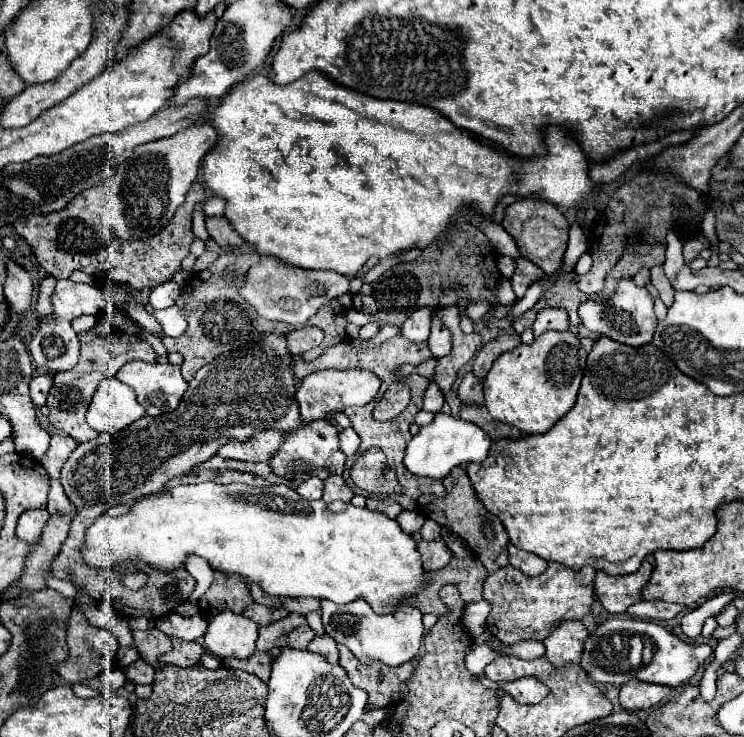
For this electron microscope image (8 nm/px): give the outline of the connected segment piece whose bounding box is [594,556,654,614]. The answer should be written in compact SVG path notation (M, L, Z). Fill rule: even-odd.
M646 556L642 566L634 574L610 576L610 574L598 570L596 576L594 576L596 598L600 600L600 604L610 614L626 612L628 606L632 606L632 604L642 600L640 592L646 586L646 582L650 580L652 568L654 568L654 560L652 560L652 556Z

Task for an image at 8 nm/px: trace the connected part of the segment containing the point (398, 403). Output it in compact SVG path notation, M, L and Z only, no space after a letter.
M396 382L386 390L382 400L376 404L374 418L376 420L392 420L408 406L408 402L410 402L410 392L408 392L406 384Z

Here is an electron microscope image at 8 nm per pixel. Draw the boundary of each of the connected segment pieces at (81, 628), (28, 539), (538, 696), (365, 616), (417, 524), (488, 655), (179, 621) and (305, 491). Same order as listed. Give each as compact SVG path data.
M80 608L72 610L72 616L68 620L66 640L68 640L68 648L70 648L68 660L62 662L62 664L56 664L54 670L68 682L80 682L80 680L86 680L86 678L100 676L104 672L104 668L112 664L112 658L116 658L116 652L118 652L116 638L104 628L90 626L86 616L84 616L84 612Z
M26 510L16 526L16 536L18 540L26 542L28 546L36 546L38 540L42 538L42 530L48 524L50 516L48 510Z
M518 678L514 682L498 682L502 690L506 690L518 704L538 704L542 702L550 690L538 678Z
M330 600L320 602L320 614L322 624L328 636L332 636L338 644L348 646L360 660L382 660L388 666L400 666L408 660L412 660L422 644L422 612L418 612L414 606L400 606L396 612L390 612L386 616L378 616L368 602L356 600L352 604L332 604Z
M402 510L402 512L400 512L400 516L398 516L396 520L398 520L398 524L404 528L404 532L414 534L416 530L420 530L420 528L422 528L422 524L424 524L424 520L426 520L426 516L424 516L422 512Z
M474 644L472 652L468 652L466 658L466 666L470 668L470 672L474 672L476 676L480 676L484 672L484 668L494 662L496 658L500 658L502 654L498 654L496 650L490 650L490 644Z
M178 614L164 616L156 620L156 628L168 636L174 638L184 638L184 640L198 640L206 632L206 620L202 616L192 616L192 618L182 618Z
M310 478L306 482L302 482L296 492L306 498L306 500L320 500L322 498L322 492L324 492L324 482L320 478Z

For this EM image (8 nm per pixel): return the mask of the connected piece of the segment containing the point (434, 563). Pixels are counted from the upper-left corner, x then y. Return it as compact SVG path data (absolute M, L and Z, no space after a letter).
M420 540L418 552L422 554L424 570L428 570L428 572L444 568L452 558L452 552L448 550L448 546L442 540Z

